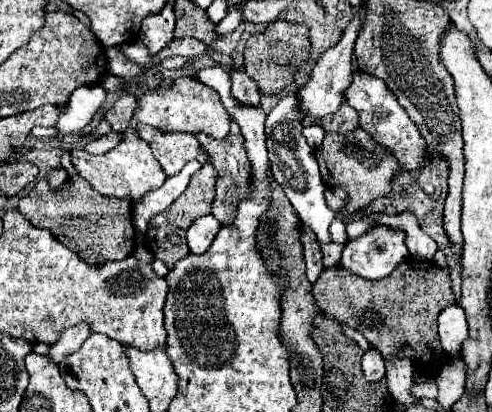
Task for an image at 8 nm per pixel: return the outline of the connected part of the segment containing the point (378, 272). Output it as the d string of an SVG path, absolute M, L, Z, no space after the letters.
M375 227L345 243L341 267L373 281L391 275L405 257L409 257L405 233L391 227Z

